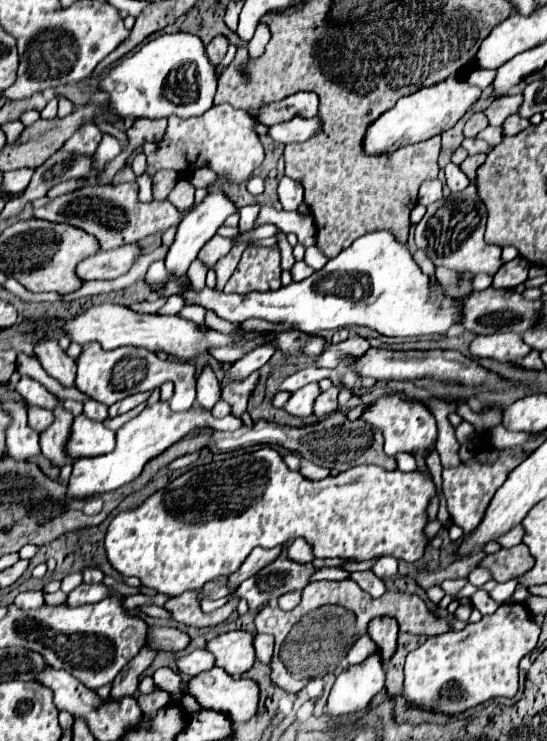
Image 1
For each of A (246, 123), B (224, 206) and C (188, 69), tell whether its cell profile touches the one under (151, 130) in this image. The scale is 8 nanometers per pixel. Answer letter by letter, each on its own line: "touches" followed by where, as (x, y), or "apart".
A: touches (164, 132)
B: apart
C: touches (150, 118)

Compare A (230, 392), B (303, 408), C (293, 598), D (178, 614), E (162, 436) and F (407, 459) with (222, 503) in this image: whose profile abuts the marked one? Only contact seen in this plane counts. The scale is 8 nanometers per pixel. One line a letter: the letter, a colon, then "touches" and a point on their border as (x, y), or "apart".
A: apart
B: apart
C: apart
D: touches (185, 591)
E: apart
F: touches (406, 472)

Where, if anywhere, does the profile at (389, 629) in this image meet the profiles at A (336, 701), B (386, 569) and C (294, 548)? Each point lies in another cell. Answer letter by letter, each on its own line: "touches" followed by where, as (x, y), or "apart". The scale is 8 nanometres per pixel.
A: touches (380, 655)
B: apart
C: apart

